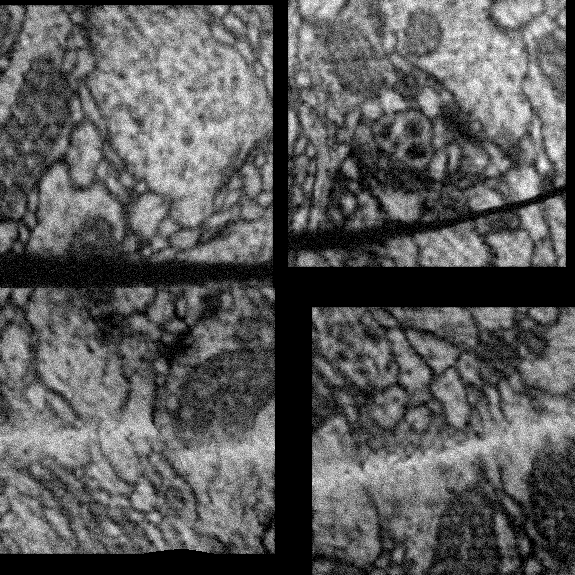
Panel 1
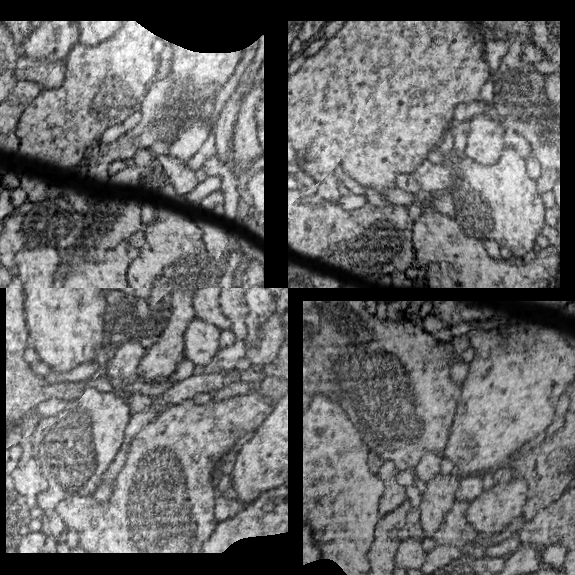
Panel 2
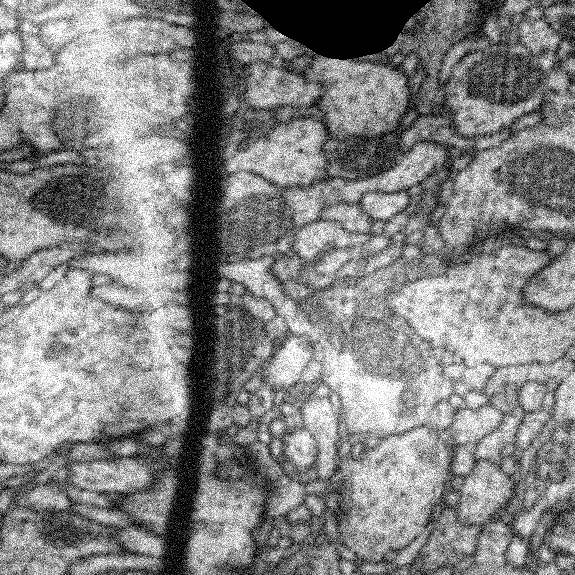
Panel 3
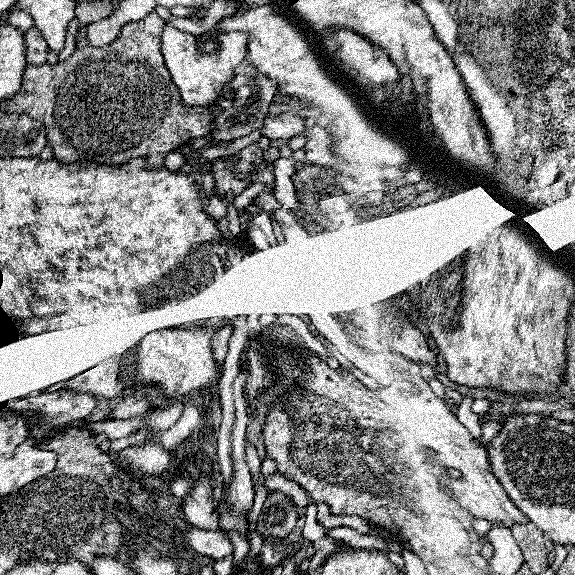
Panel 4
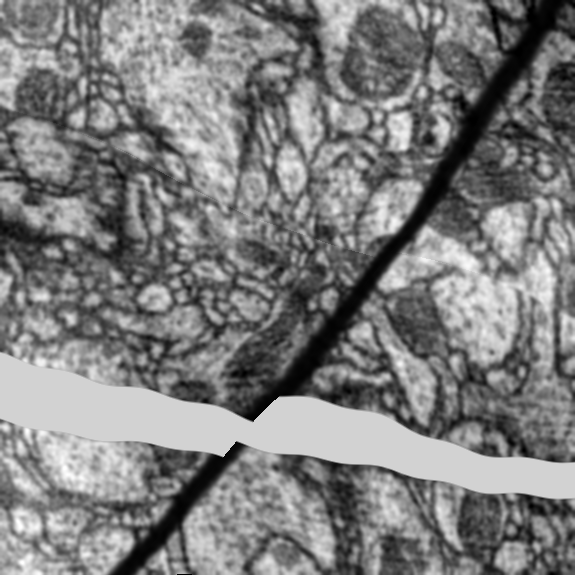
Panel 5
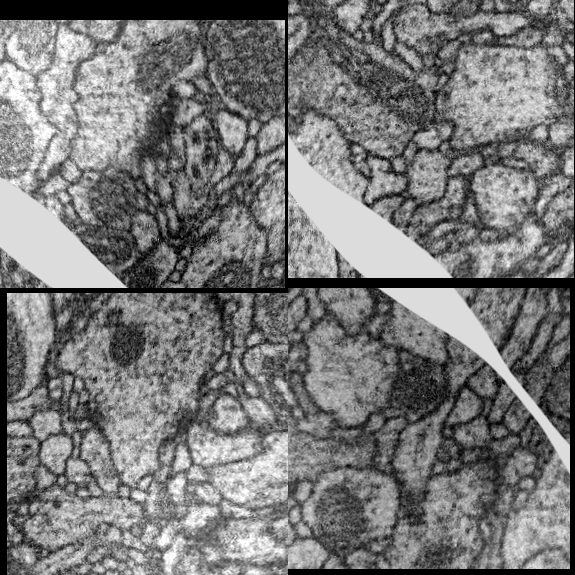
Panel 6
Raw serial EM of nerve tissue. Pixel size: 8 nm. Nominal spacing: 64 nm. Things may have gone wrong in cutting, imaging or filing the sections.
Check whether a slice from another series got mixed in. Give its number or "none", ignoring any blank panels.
4

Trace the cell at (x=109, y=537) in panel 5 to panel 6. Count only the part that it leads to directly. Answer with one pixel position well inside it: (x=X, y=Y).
(x=506, y=195)

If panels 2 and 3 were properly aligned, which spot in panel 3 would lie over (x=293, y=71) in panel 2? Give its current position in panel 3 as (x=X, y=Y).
(x=31, y=298)

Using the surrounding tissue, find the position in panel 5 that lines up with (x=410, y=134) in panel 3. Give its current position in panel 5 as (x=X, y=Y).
(x=444, y=363)

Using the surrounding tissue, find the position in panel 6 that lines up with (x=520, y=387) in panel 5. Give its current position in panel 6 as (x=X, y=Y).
(x=301, y=425)

